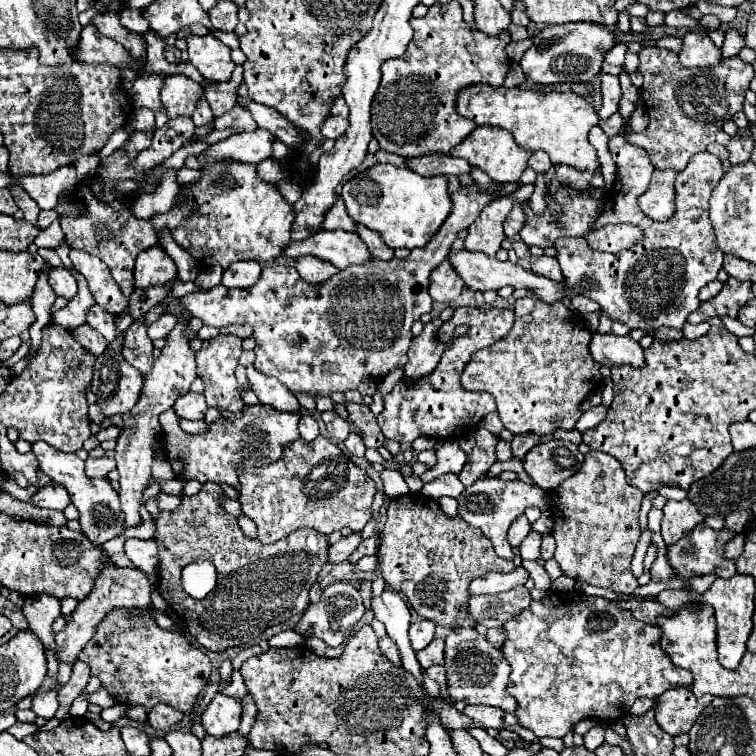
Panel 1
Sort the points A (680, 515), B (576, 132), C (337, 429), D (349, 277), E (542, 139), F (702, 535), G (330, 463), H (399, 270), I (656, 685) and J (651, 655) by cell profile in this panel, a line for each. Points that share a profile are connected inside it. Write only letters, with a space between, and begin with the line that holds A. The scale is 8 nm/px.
A
B E
C
D H
F
G
I J

